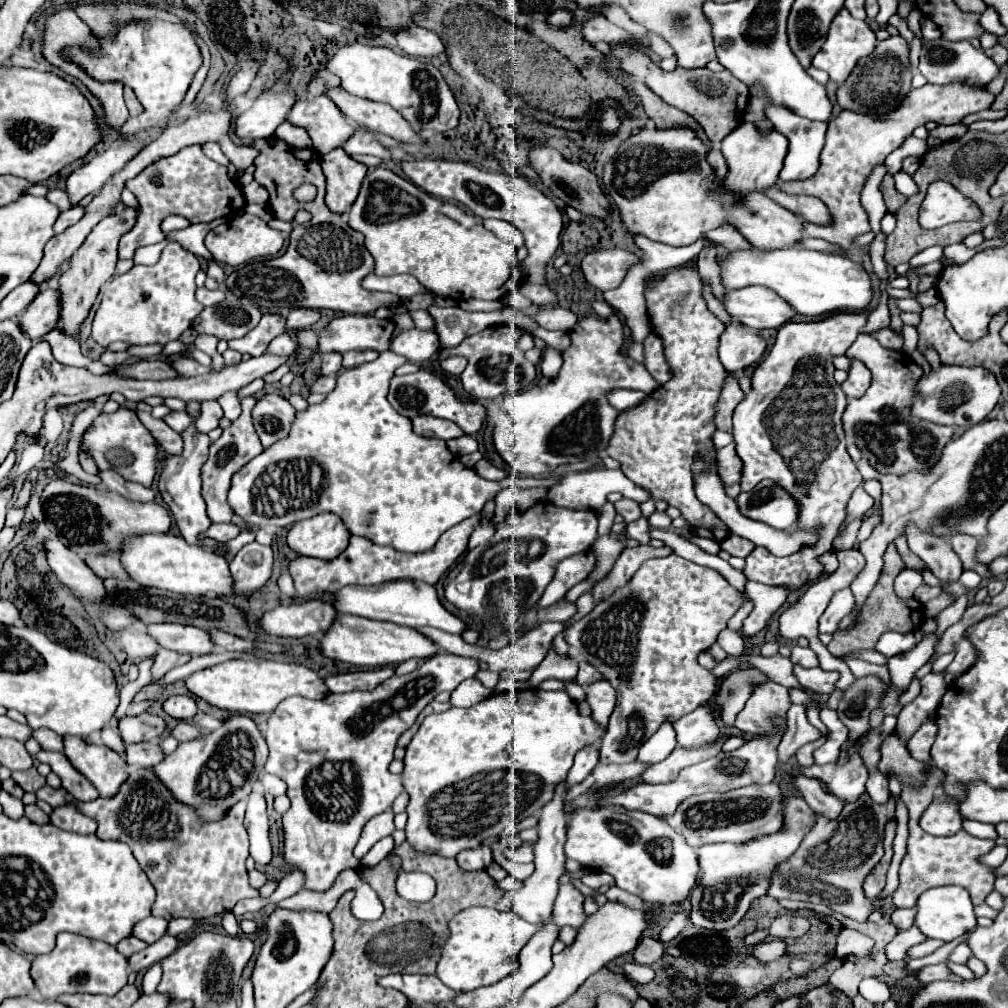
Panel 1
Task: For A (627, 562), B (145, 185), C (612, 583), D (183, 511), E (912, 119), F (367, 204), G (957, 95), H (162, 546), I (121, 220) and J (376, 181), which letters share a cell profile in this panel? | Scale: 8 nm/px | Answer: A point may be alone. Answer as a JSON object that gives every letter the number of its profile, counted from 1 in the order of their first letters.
{"A":1,"B":2,"C":1,"D":3,"E":4,"F":5,"G":4,"H":6,"I":7,"J":5}

